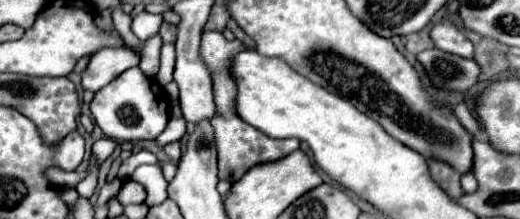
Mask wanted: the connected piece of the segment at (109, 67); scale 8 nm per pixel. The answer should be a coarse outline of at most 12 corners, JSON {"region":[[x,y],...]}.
{"region":[[129,48],[99,50],[83,72],[83,90],[99,92],[139,64]]}

